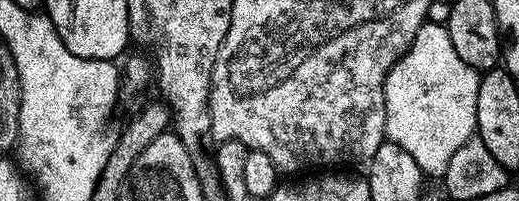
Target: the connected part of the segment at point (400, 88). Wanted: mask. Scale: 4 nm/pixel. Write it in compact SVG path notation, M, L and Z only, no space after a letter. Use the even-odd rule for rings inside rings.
M429 21L388 72L383 85L386 137L413 156L424 175L443 176L457 148L476 133L480 77L480 71L457 56L446 25Z

